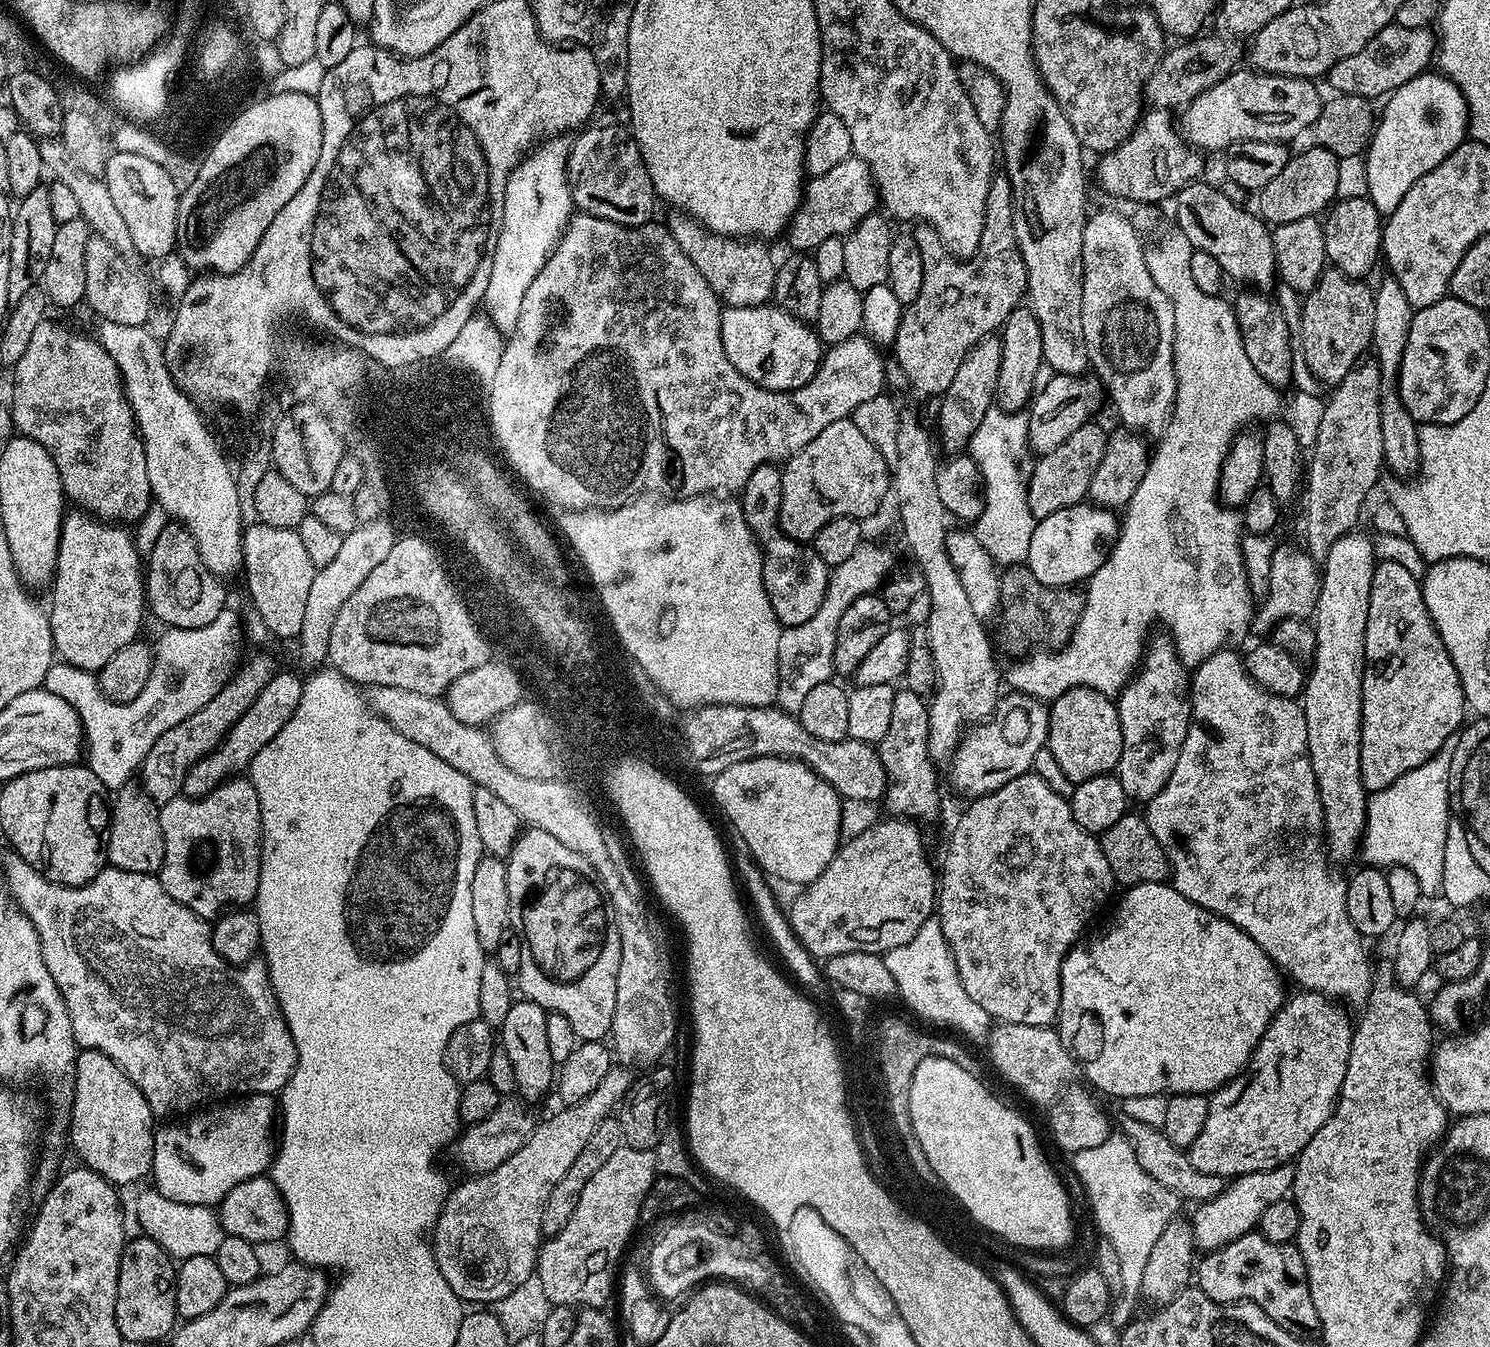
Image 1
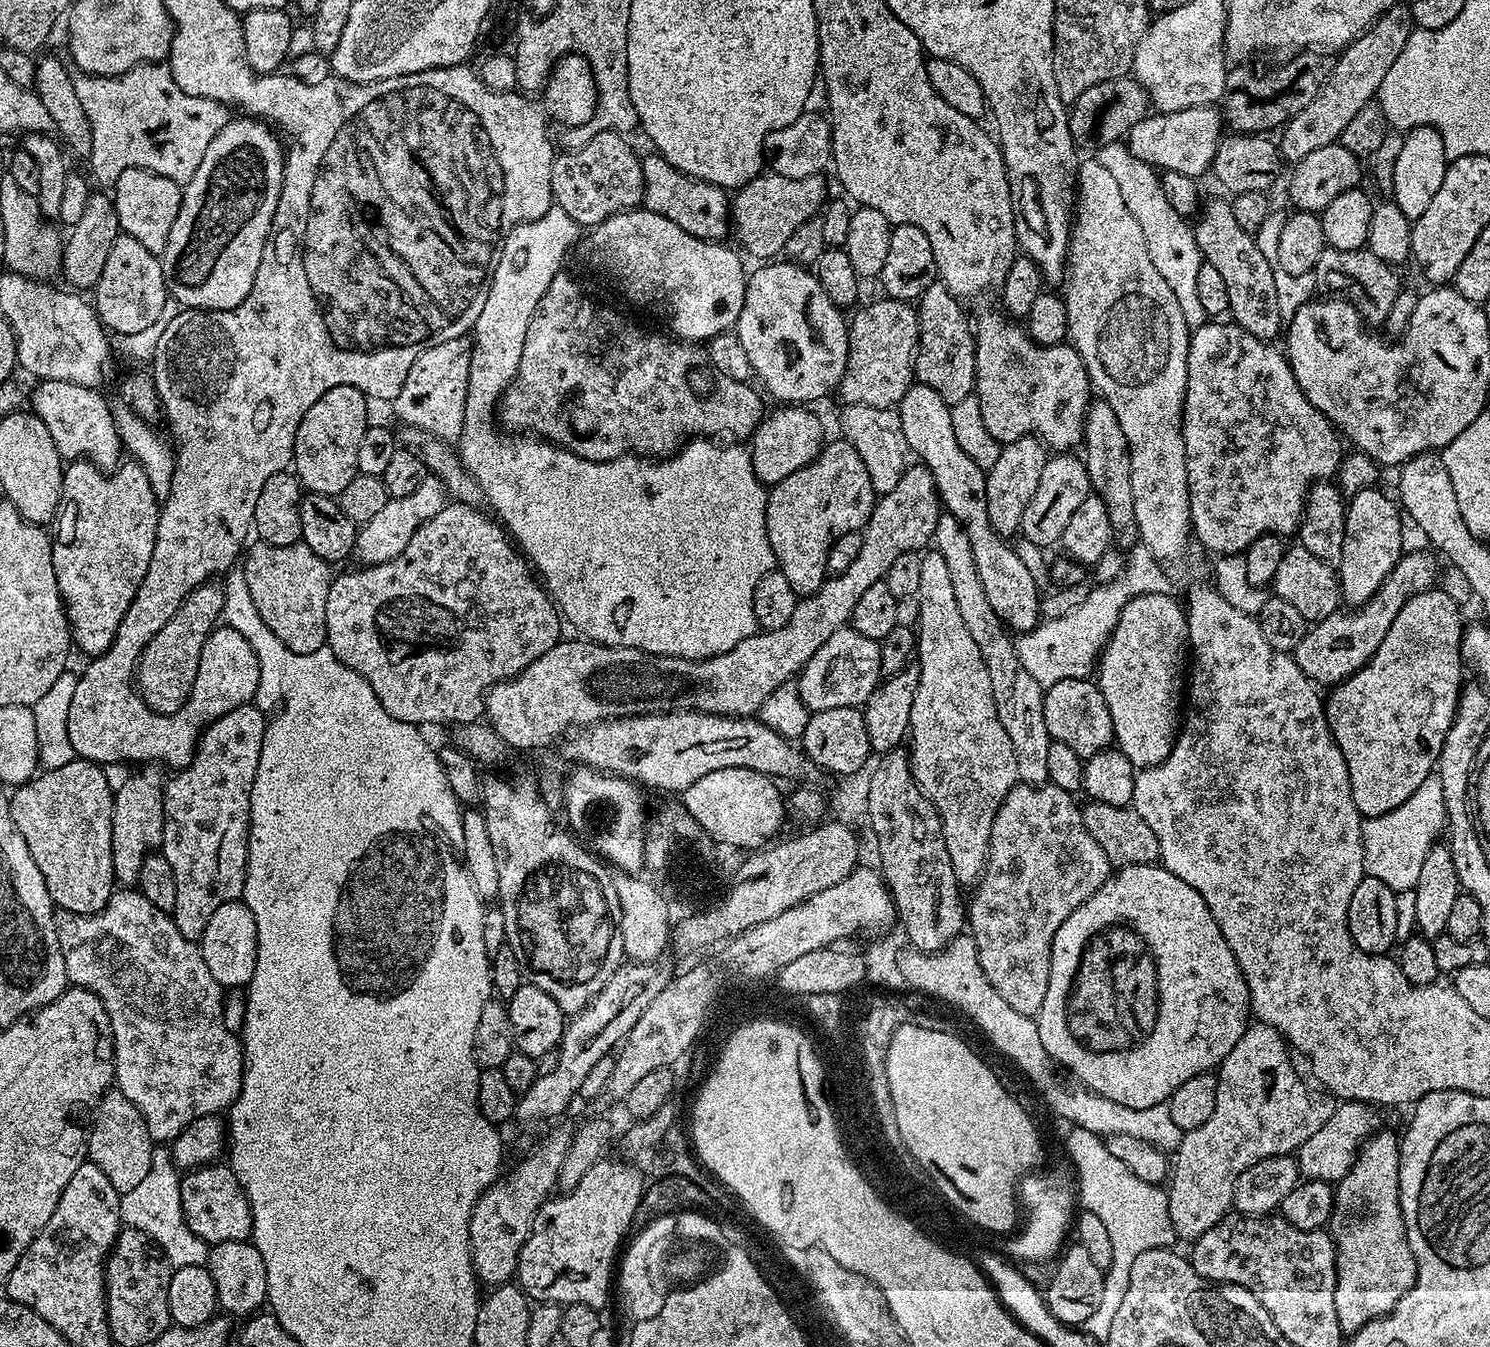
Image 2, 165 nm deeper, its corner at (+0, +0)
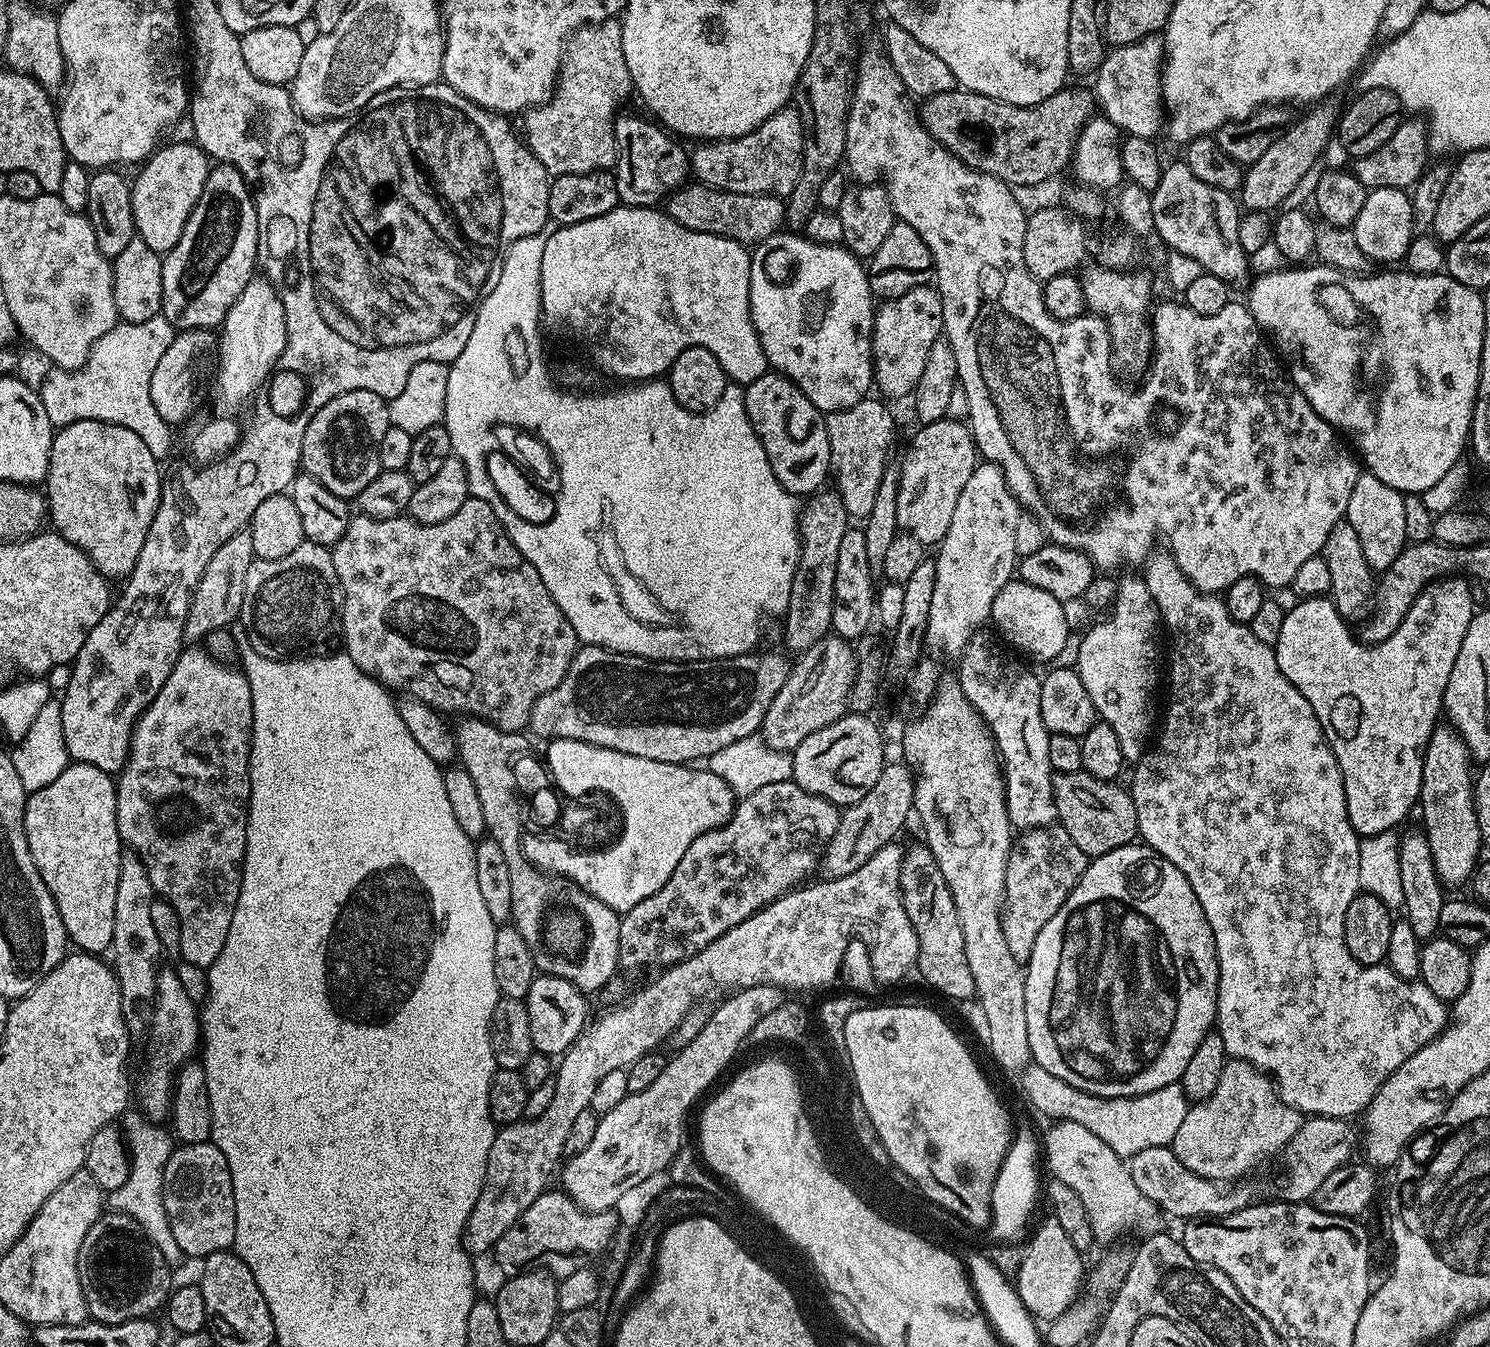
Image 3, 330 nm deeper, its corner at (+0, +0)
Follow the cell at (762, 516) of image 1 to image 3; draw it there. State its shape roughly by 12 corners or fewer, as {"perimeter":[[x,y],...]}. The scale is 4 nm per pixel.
{"perimeter":[[775,370],[744,405],[774,478],[798,498],[832,467],[825,413]]}

